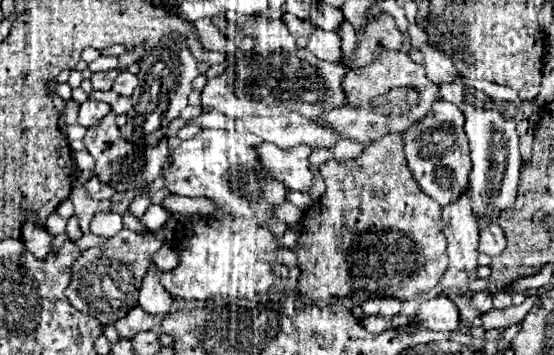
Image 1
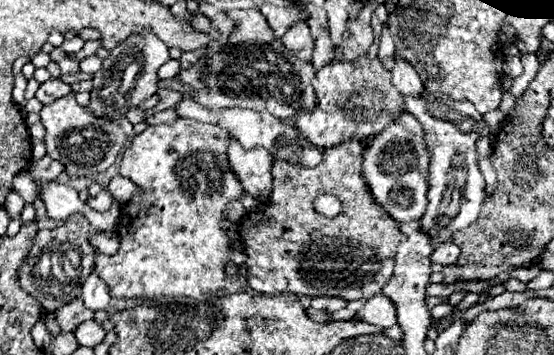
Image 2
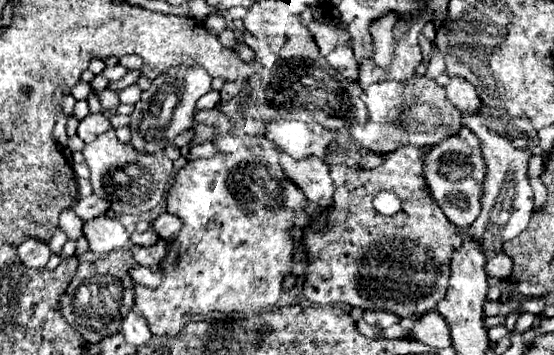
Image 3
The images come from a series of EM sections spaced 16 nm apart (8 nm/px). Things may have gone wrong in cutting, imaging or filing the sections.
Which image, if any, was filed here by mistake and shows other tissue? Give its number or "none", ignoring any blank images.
none

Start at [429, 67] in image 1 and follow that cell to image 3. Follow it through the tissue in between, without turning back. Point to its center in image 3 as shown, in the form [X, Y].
[466, 100]

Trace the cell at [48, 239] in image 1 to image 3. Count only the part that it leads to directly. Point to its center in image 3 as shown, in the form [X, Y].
[34, 254]

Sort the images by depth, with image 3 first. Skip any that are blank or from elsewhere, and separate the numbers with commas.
3, 2, 1

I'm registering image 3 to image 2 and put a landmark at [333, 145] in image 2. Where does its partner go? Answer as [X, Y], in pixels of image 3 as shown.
[390, 151]

